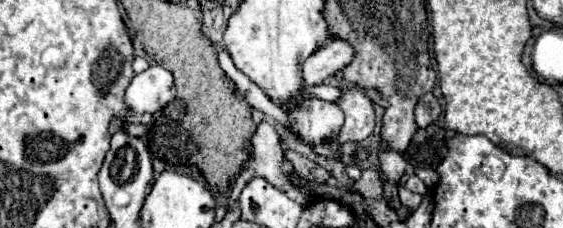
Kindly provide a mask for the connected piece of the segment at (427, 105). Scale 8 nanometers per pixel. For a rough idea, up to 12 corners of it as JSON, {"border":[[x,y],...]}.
{"border":[[433,94],[421,96],[415,108],[419,128],[441,116],[441,104]]}

